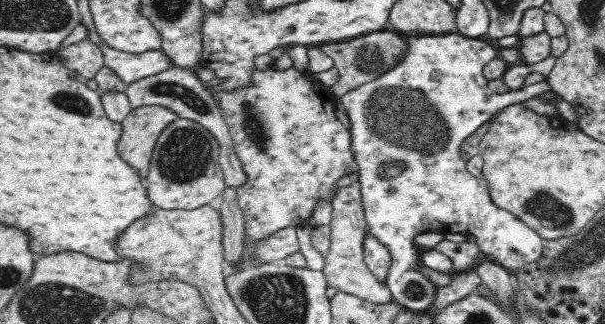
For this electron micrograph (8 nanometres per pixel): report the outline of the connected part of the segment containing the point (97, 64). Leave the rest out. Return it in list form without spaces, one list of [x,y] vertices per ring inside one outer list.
[[[88,38],[66,47],[60,52],[59,58],[70,71],[74,71],[85,81],[95,79],[95,75],[104,67],[104,57],[99,46],[93,44]]]

